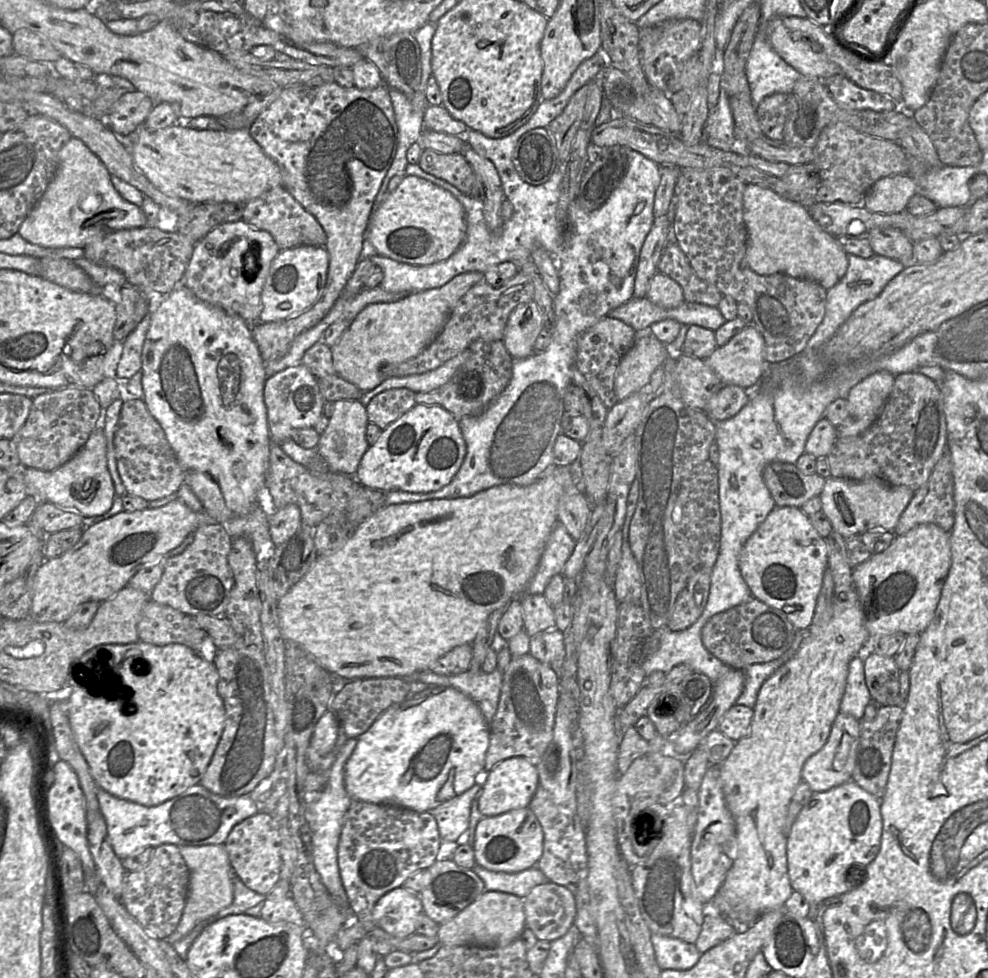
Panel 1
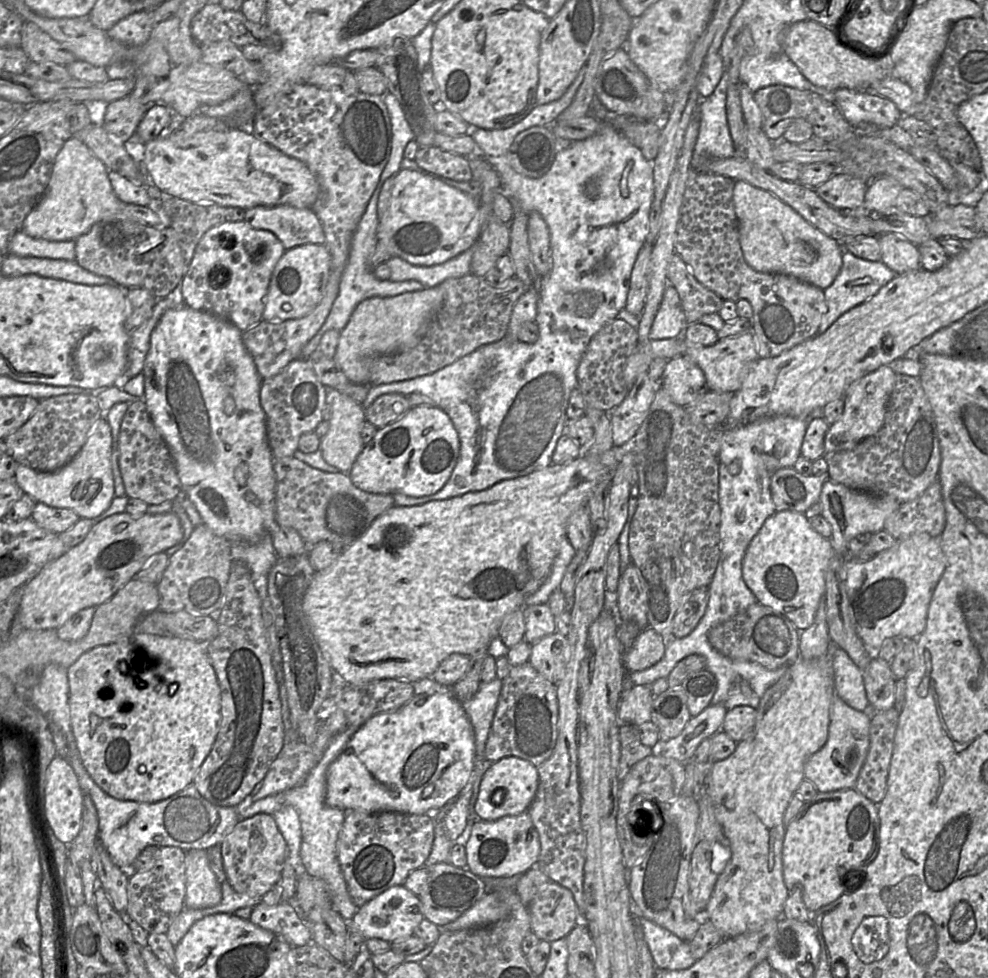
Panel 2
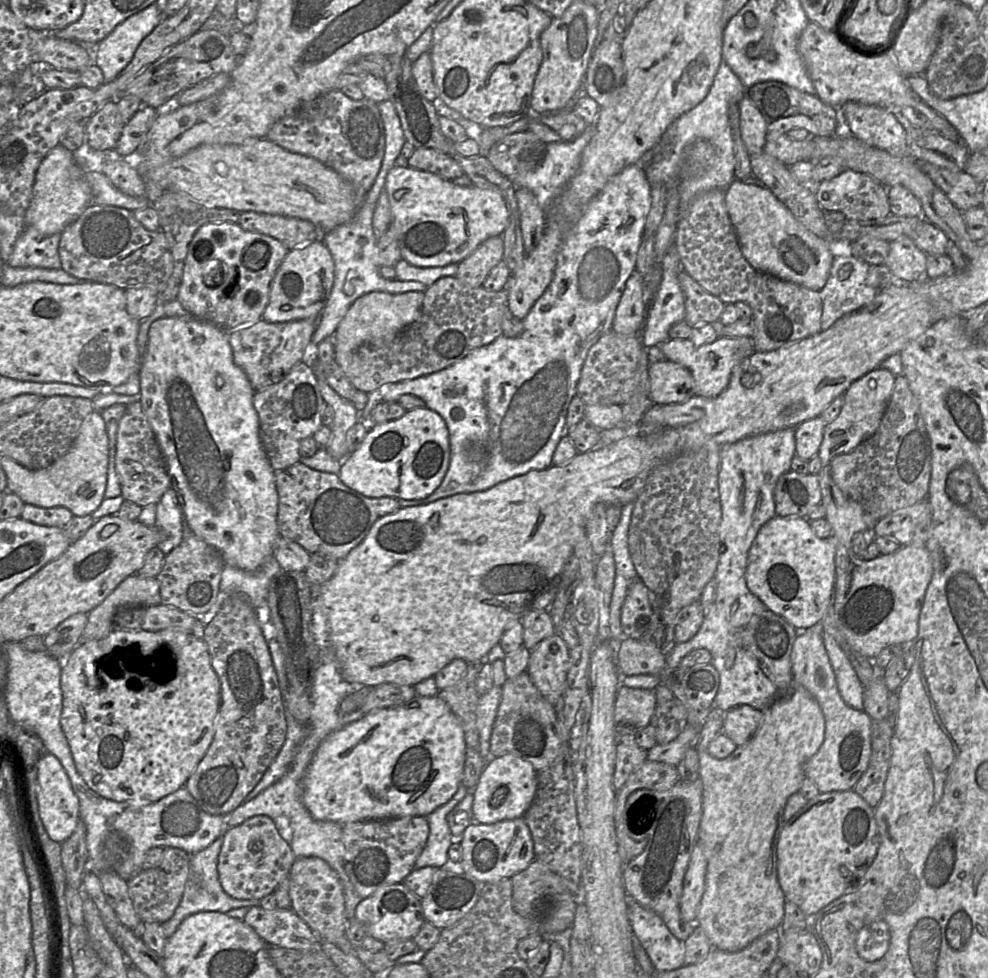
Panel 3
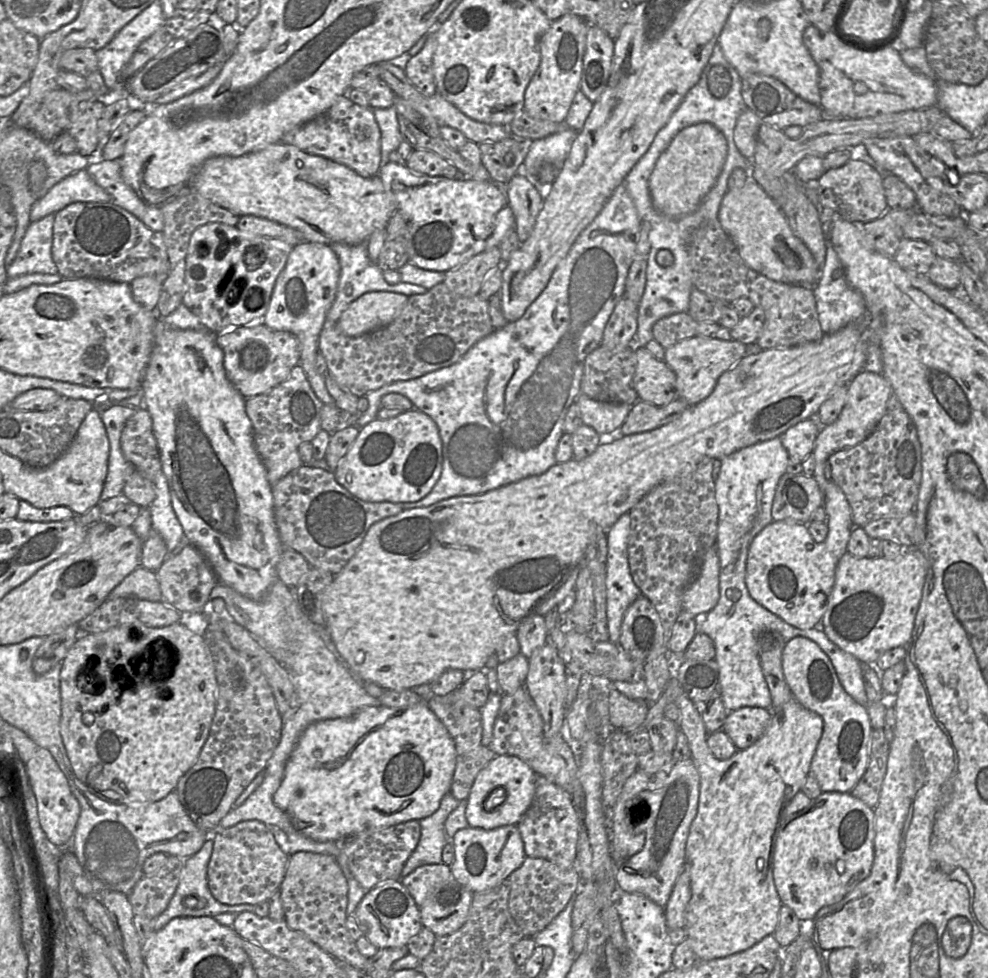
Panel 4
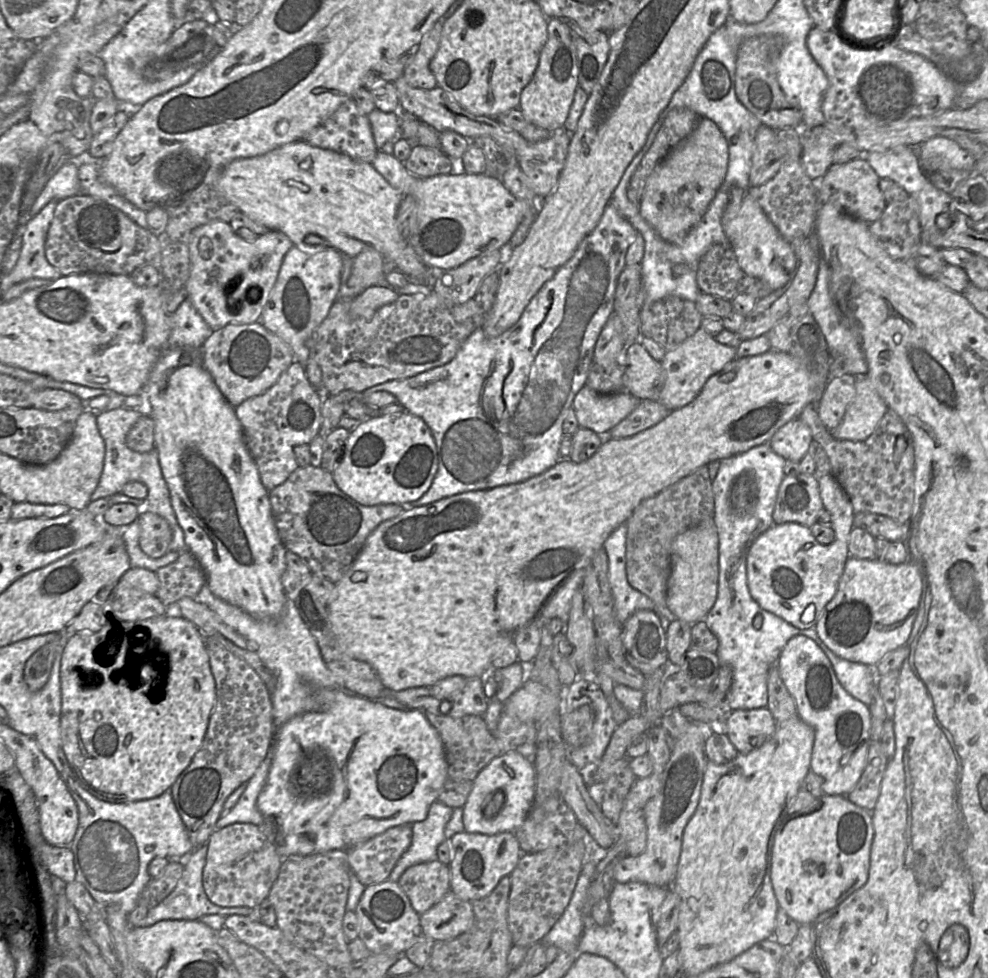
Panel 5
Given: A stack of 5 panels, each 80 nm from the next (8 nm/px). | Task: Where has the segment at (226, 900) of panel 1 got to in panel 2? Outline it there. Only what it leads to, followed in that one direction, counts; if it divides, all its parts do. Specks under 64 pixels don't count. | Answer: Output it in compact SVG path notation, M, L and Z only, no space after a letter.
M207 850L186 852L186 892L184 906L192 909L217 905L222 898L221 885L213 873Z

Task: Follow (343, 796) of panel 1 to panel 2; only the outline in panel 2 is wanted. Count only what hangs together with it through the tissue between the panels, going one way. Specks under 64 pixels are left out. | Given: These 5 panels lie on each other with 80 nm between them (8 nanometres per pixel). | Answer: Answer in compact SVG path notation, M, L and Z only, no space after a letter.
M349 727L345 732L336 736L328 743L318 763L310 770L306 778L299 785L267 796L253 803L247 799L236 806L240 819L244 820L259 813L273 815L284 806L292 806L297 812L301 828L300 859L306 872L324 880L331 891L333 910L336 910L346 920L352 920L358 907L353 902L344 879L337 855L337 841L342 828L346 811L331 807L325 802L326 775L329 765L343 751L347 742L359 727Z

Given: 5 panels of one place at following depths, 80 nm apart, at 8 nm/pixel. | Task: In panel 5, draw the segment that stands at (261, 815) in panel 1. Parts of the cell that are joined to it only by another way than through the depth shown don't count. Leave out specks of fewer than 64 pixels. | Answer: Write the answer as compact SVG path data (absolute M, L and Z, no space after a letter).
M233 823L216 829L207 845L203 887L208 899L221 907L259 906L277 879L283 860L262 829L250 823Z

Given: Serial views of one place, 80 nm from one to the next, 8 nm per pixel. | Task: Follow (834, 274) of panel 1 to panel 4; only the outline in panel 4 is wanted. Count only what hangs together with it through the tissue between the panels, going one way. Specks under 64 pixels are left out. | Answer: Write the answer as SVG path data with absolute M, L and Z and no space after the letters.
M751 179L742 187L724 195L718 219L725 233L735 244L744 263L755 272L780 283L814 286L819 280L819 267L805 244L794 235L786 216L763 188Z

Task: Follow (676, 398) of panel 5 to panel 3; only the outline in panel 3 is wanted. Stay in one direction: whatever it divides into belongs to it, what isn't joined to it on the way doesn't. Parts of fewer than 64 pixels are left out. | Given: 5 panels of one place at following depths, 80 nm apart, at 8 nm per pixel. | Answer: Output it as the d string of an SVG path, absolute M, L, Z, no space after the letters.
M721 336L711 343L697 345L689 338L668 339L657 344L665 355L665 359L685 366L692 375L694 394L707 398L719 395L728 385L733 367L755 350L752 337Z

